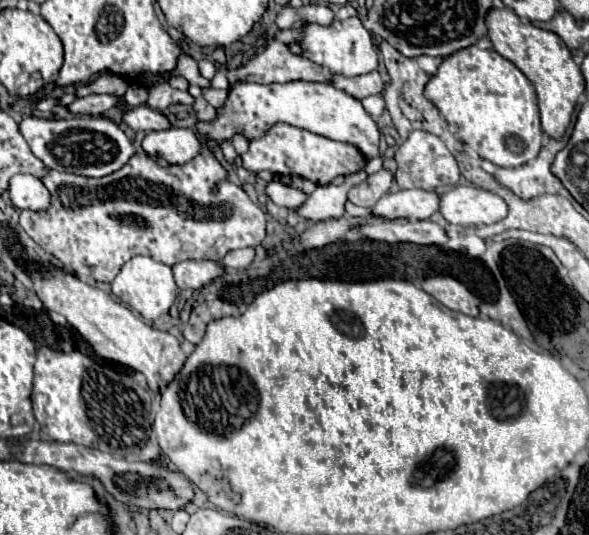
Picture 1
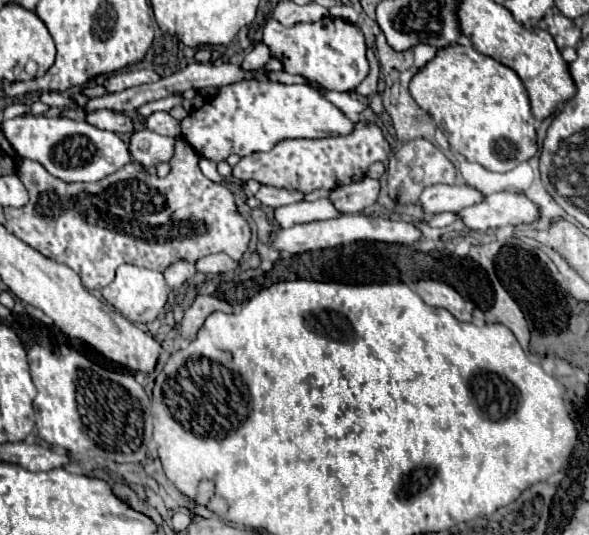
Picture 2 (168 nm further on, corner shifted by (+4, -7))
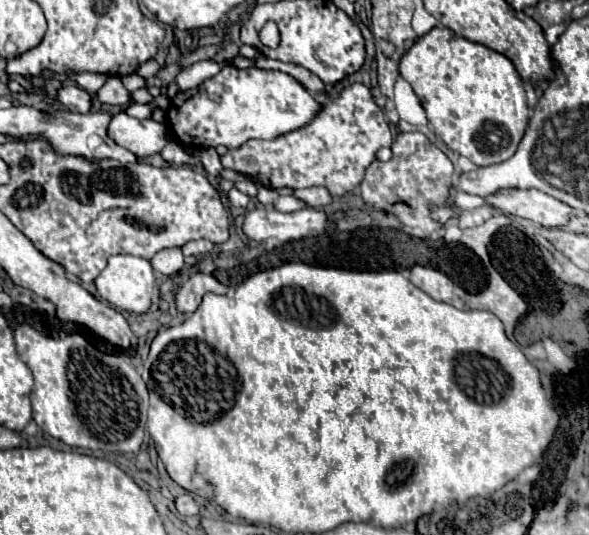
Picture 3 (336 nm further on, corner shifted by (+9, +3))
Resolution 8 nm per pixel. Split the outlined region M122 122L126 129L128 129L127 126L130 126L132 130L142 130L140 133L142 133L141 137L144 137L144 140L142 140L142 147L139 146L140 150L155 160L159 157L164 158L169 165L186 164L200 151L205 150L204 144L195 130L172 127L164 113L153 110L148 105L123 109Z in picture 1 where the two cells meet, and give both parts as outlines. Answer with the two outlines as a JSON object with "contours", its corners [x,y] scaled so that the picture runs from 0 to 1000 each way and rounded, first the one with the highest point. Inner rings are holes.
{"contours":[[[[251,196],[209,204],[207,228],[211,239],[217,241],[216,236],[221,236],[224,243],[241,243],[241,250],[290,237],[290,228],[278,211],[260,206]]],[[[289,237],[284,243],[260,245],[241,250],[241,275],[260,297],[278,295],[287,308],[316,307],[348,280],[340,254],[331,243]]]]}

